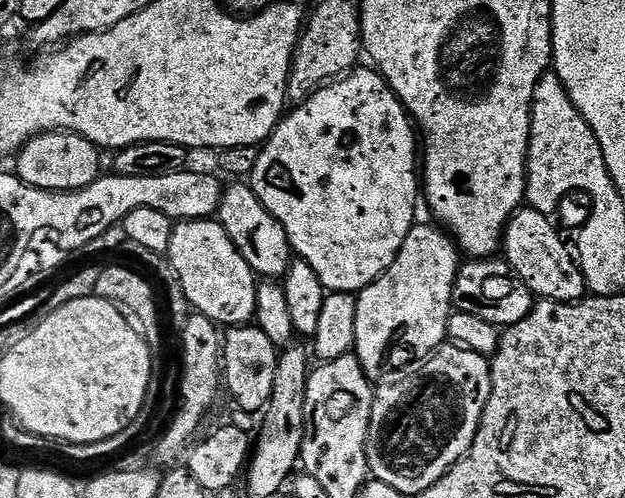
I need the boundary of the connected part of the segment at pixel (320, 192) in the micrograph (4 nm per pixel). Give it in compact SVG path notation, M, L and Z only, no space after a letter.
M355 68L349 74L322 86L315 94L304 102L297 103L278 123L264 145L258 151L258 159L254 171L248 177L248 182L260 204L264 206L283 225L284 232L290 241L290 249L301 261L312 264L312 272L320 276L320 284L331 294L357 295L365 286L371 286L385 270L396 260L408 232L416 225L414 209L420 206L420 146L416 141L416 126L402 101L394 95L394 89L378 73L377 69L362 70Z

